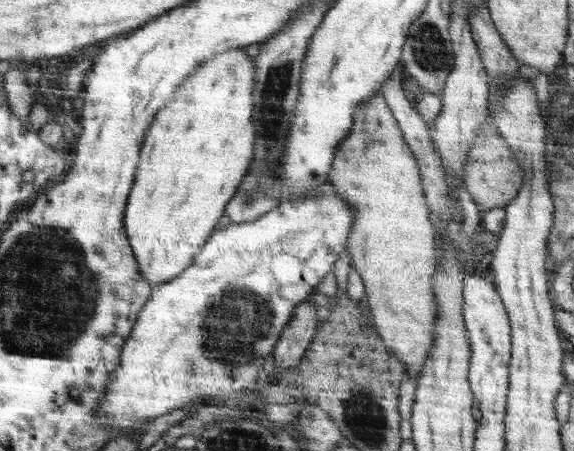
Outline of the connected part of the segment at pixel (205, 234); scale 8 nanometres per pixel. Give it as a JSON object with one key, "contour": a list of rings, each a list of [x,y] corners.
{"contour":[[[240,49],[240,51],[228,51],[224,55],[218,55],[216,59],[210,59],[208,63],[204,63],[194,75],[190,75],[186,79],[184,85],[180,85],[180,89],[176,91],[176,99],[164,107],[158,115],[156,115],[156,123],[152,125],[148,139],[144,143],[142,149],[142,163],[138,167],[138,177],[136,177],[136,185],[128,203],[128,213],[126,213],[126,229],[128,229],[128,239],[134,251],[136,261],[140,263],[140,275],[144,277],[144,281],[150,287],[158,287],[158,285],[166,285],[172,283],[174,279],[180,279],[180,275],[184,275],[184,271],[188,271],[188,267],[192,267],[196,261],[196,257],[202,253],[202,247],[212,239],[212,235],[216,233],[216,225],[218,221],[224,217],[224,211],[228,209],[228,203],[232,201],[232,197],[236,195],[236,191],[240,189],[242,179],[248,175],[250,165],[254,161],[256,155],[256,147],[254,147],[254,123],[252,123],[252,109],[254,109],[254,91],[256,91],[256,57],[250,59],[248,49]]]}

